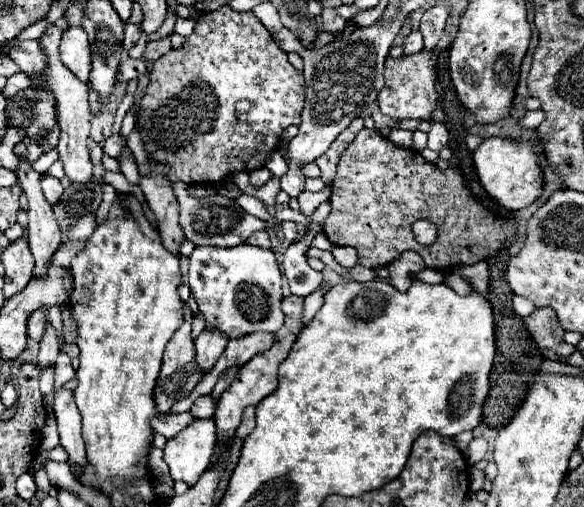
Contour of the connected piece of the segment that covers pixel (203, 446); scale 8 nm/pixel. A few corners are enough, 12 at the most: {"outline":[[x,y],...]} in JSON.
{"outline":[[194,419],[164,445],[172,479],[194,485],[208,467],[214,419]]}

